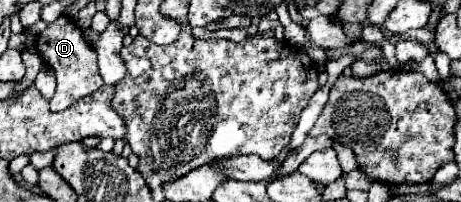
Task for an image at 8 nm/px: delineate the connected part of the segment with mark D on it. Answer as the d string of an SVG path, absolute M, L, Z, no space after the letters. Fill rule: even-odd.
M60 16L56 22L48 24L48 28L38 34L38 52L44 56L42 58L44 64L54 68L56 80L58 80L56 94L50 100L50 110L62 112L74 102L78 102L78 98L84 98L102 86L102 76L98 74L98 62L96 62L94 48L82 36L82 30L74 24L72 18Z

